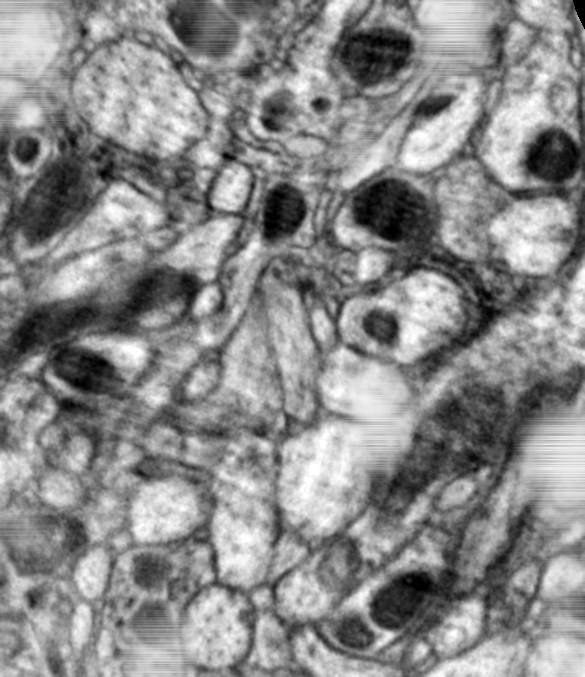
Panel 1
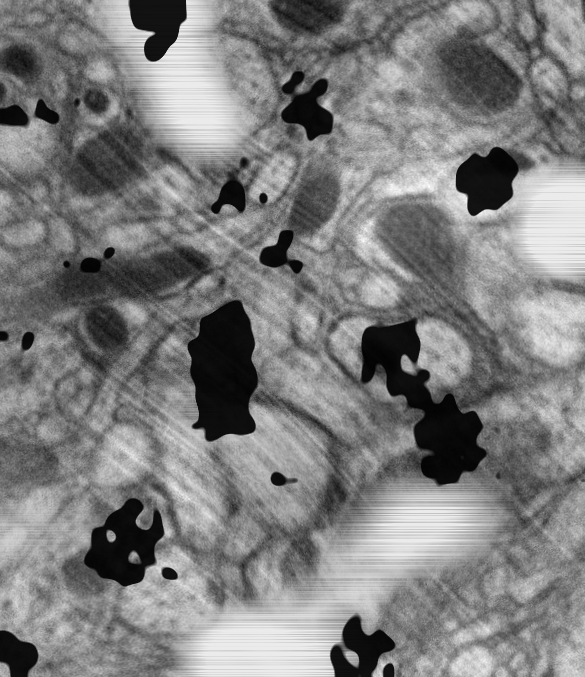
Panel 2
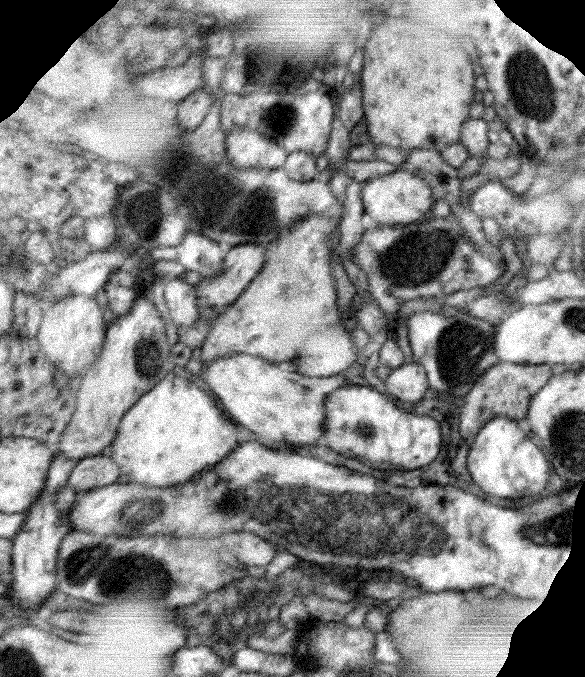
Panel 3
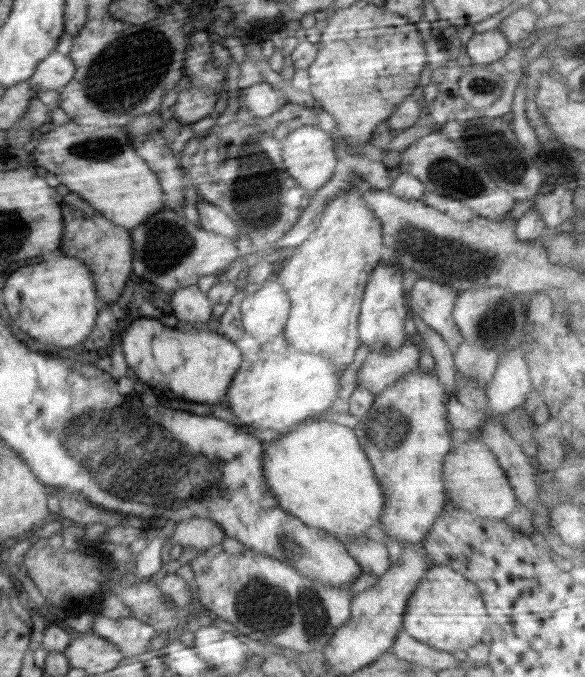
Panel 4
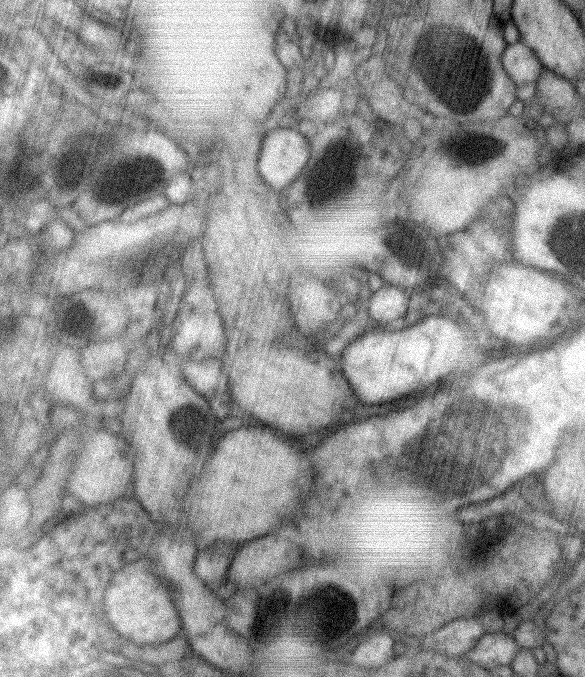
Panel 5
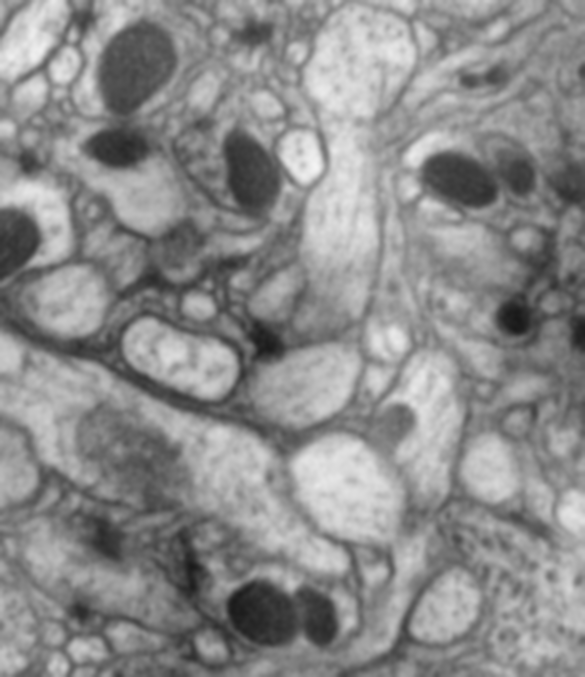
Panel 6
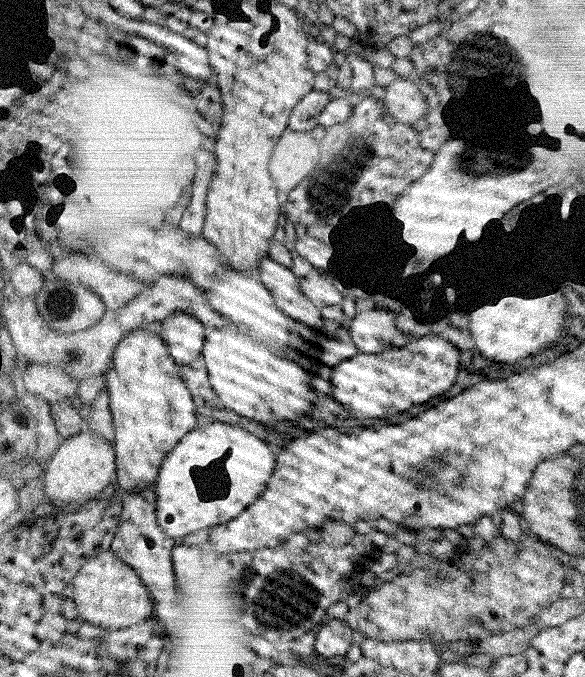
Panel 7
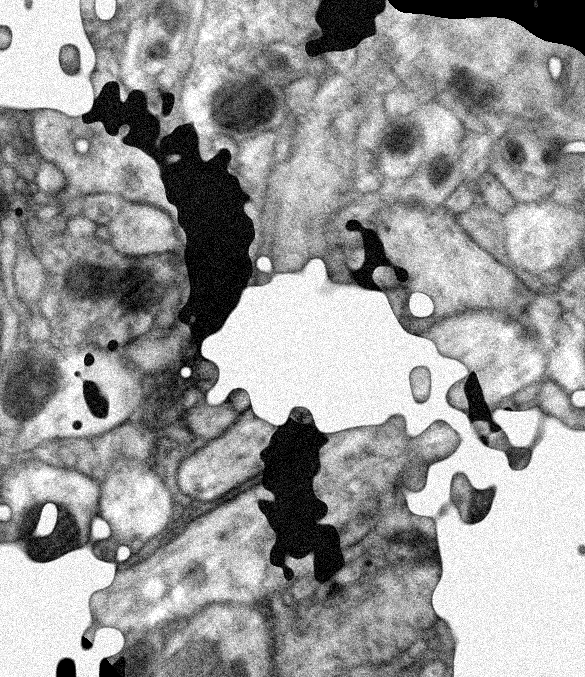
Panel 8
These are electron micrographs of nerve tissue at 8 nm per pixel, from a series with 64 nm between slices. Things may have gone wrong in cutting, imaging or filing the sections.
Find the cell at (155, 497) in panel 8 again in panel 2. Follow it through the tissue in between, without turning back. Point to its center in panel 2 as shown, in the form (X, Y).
(554, 327)

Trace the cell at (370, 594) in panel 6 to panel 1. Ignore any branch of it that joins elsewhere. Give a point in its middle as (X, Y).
(290, 553)

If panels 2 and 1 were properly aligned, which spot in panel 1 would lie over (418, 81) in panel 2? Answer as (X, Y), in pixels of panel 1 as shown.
(327, 87)

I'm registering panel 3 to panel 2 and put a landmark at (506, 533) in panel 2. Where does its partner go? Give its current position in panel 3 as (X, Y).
(354, 598)

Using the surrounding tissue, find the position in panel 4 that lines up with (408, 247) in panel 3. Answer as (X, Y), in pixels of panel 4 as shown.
(270, 194)

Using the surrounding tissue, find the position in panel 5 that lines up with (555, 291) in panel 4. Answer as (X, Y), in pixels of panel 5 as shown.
(29, 295)

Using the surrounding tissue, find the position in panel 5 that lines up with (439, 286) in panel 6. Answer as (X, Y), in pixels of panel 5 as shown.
(145, 286)

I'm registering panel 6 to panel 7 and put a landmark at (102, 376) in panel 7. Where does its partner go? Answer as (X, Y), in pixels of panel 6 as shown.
(477, 381)

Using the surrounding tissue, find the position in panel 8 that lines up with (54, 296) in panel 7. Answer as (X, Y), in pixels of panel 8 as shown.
(396, 136)

